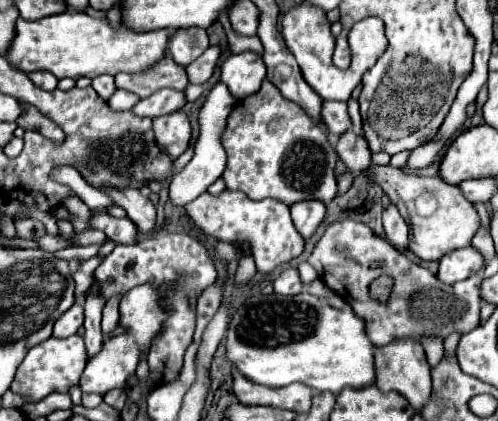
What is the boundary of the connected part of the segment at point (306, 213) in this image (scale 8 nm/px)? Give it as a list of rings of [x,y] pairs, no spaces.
[[[300,200],[290,206],[290,212],[298,232],[302,232],[304,238],[310,238],[322,222],[326,206],[320,200]]]

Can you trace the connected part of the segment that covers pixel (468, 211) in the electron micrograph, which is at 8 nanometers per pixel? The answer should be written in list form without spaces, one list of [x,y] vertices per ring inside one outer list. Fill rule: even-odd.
[[[376,164],[364,170],[364,174],[374,184],[378,184],[390,196],[390,200],[400,208],[400,214],[410,228],[410,250],[422,260],[440,260],[446,252],[468,246],[480,228],[480,218],[474,204],[464,198],[458,186],[450,186],[442,182],[442,178],[438,176],[422,178],[422,176],[406,174],[404,170],[396,170],[392,166],[376,166]],[[416,200],[426,200],[426,206],[422,204],[420,208],[416,208]]]

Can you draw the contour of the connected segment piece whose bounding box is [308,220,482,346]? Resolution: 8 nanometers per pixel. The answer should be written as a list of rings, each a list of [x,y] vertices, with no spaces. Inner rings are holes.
[[[344,220],[328,226],[322,238],[316,242],[308,264],[314,266],[320,280],[328,284],[332,292],[342,296],[366,322],[366,334],[374,346],[384,346],[390,340],[402,336],[422,338],[424,334],[430,334],[446,338],[450,332],[466,334],[480,324],[482,274],[448,286],[440,282],[430,270],[410,262],[392,244],[374,236],[374,232],[362,222]],[[374,260],[382,260],[384,266],[372,270],[370,264]],[[380,276],[390,276],[394,280],[392,296],[386,302],[378,302],[370,296],[370,284]]]

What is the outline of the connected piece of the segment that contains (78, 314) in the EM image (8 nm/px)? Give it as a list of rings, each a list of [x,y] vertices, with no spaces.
[[[74,304],[68,312],[64,312],[56,324],[54,324],[54,336],[58,338],[66,338],[70,334],[76,334],[76,330],[82,326],[84,322],[84,312],[82,312],[82,306]]]

